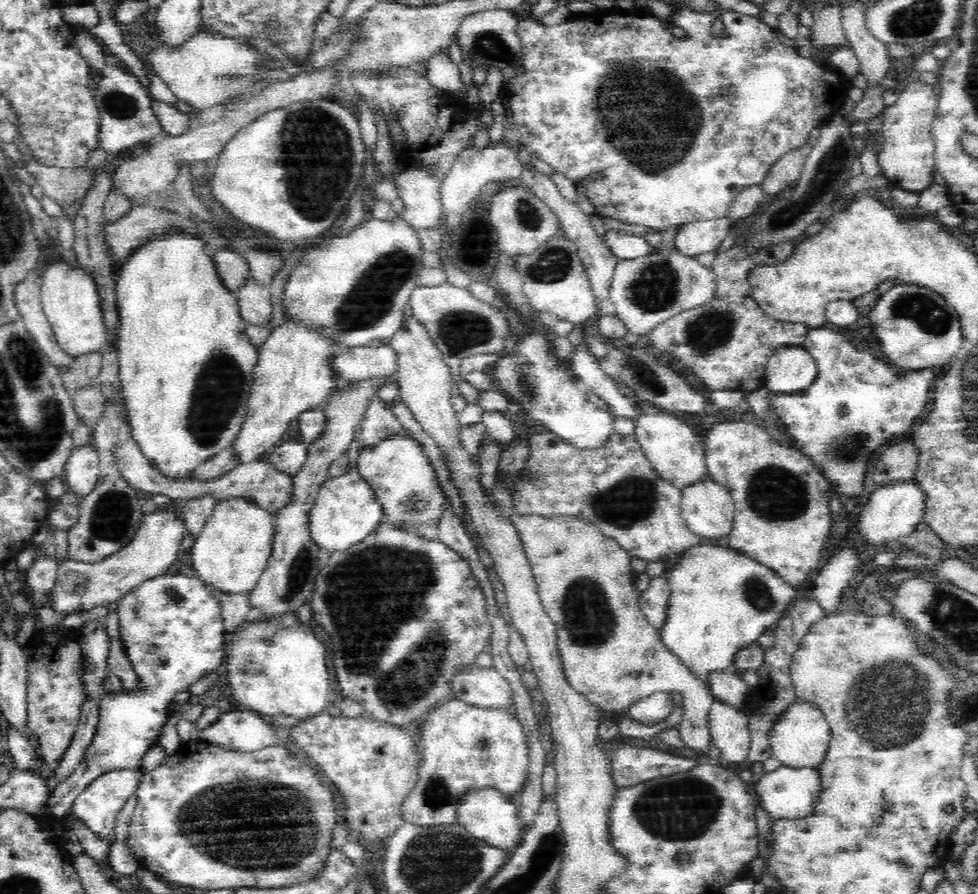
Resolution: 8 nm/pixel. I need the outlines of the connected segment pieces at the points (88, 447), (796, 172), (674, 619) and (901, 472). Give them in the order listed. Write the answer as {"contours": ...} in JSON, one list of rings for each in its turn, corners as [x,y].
{"contours":[[[[92,438],[86,445],[75,446],[64,470],[68,491],[84,498],[94,490],[99,480],[99,453]]],[[[810,141],[798,145],[798,148],[789,150],[782,155],[768,171],[766,178],[763,180],[762,187],[766,194],[776,194],[782,188],[792,187],[793,184],[801,177],[801,170],[812,150]]],[[[726,543],[694,546],[686,550],[681,560],[683,562],[674,568],[674,572],[666,573],[671,595],[665,621],[659,632],[660,640],[698,680],[708,683],[708,678],[714,672],[724,672],[725,669],[734,667],[738,652],[776,627],[798,592],[770,568],[742,555]]],[[[912,441],[892,444],[875,462],[872,480],[876,489],[912,481],[918,468],[918,451]]]]}

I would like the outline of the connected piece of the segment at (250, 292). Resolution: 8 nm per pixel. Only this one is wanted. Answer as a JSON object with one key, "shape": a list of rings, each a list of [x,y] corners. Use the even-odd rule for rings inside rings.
{"shape":[[[250,278],[250,280],[242,286],[242,290],[236,294],[236,297],[238,297],[238,305],[240,305],[240,314],[248,325],[266,326],[266,324],[270,324],[270,328],[272,328],[272,303],[268,286],[258,286]]]}

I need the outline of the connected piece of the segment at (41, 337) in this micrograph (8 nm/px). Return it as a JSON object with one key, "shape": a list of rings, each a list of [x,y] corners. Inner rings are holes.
{"shape":[[[24,279],[18,282],[16,286],[16,305],[21,319],[25,323],[25,327],[30,333],[30,336],[38,343],[38,348],[43,350],[43,353],[50,359],[50,362],[54,363],[57,367],[72,364],[74,358],[69,358],[69,356],[56,344],[54,331],[45,315],[41,303],[41,292],[41,284],[38,284],[35,280]]]}

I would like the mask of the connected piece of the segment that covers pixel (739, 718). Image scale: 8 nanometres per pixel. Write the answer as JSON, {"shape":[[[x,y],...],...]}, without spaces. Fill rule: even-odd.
{"shape":[[[715,702],[709,713],[709,731],[723,761],[744,762],[748,758],[752,735],[744,712]]]}

